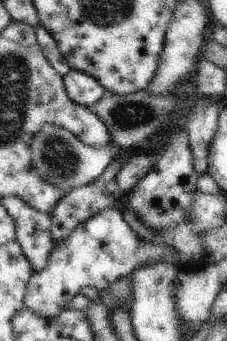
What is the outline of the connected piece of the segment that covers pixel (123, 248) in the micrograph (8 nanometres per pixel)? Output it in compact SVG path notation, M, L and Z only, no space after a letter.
M105 208L87 222L78 224L67 238L59 240L53 246L51 258L43 270L33 273L27 283L24 304L31 314L41 318L55 318L66 309L67 304L85 286L97 288L98 291L111 286L119 278L133 274L145 264L175 260L177 252L167 244L151 244L143 242L135 230L125 222L119 210Z

